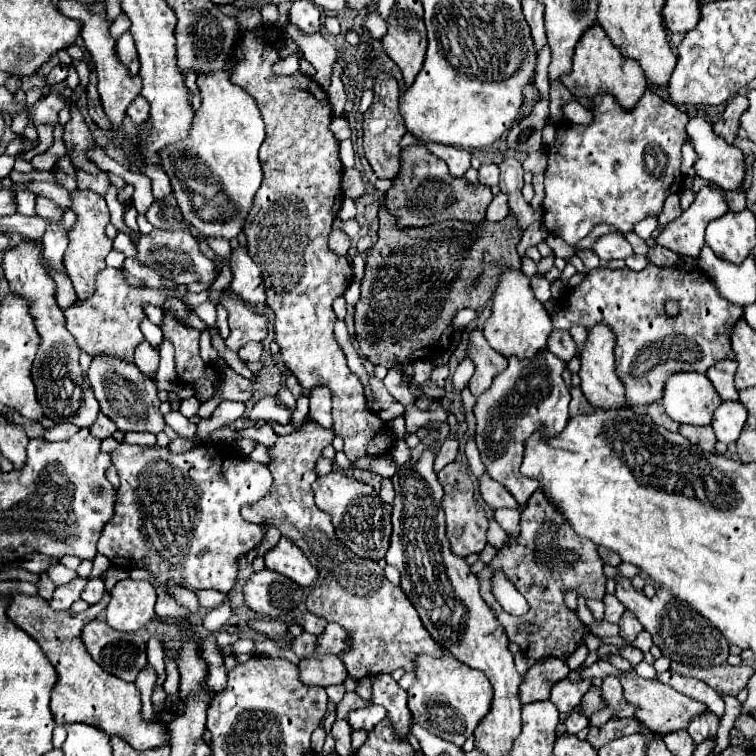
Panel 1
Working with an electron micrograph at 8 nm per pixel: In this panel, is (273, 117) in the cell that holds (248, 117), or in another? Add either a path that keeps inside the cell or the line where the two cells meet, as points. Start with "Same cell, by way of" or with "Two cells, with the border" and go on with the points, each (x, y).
Two cells, with the border (231, 82), (241, 86), (241, 89), (250, 94), (260, 109), (261, 117), (265, 124), (265, 140), (260, 146), (259, 157)

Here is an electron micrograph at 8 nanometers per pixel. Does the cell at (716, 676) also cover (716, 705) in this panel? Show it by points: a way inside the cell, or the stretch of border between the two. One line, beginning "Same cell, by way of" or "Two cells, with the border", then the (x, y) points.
Two cells, with the border (671, 671), (685, 677), (697, 678), (698, 680), (704, 681), (707, 685), (710, 685), (714, 690), (716, 690), (717, 693), (720, 694)

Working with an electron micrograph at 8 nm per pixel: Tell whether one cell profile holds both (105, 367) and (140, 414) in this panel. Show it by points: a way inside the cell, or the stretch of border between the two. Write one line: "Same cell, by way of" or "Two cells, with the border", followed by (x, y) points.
Same cell, by way of (131, 399)

